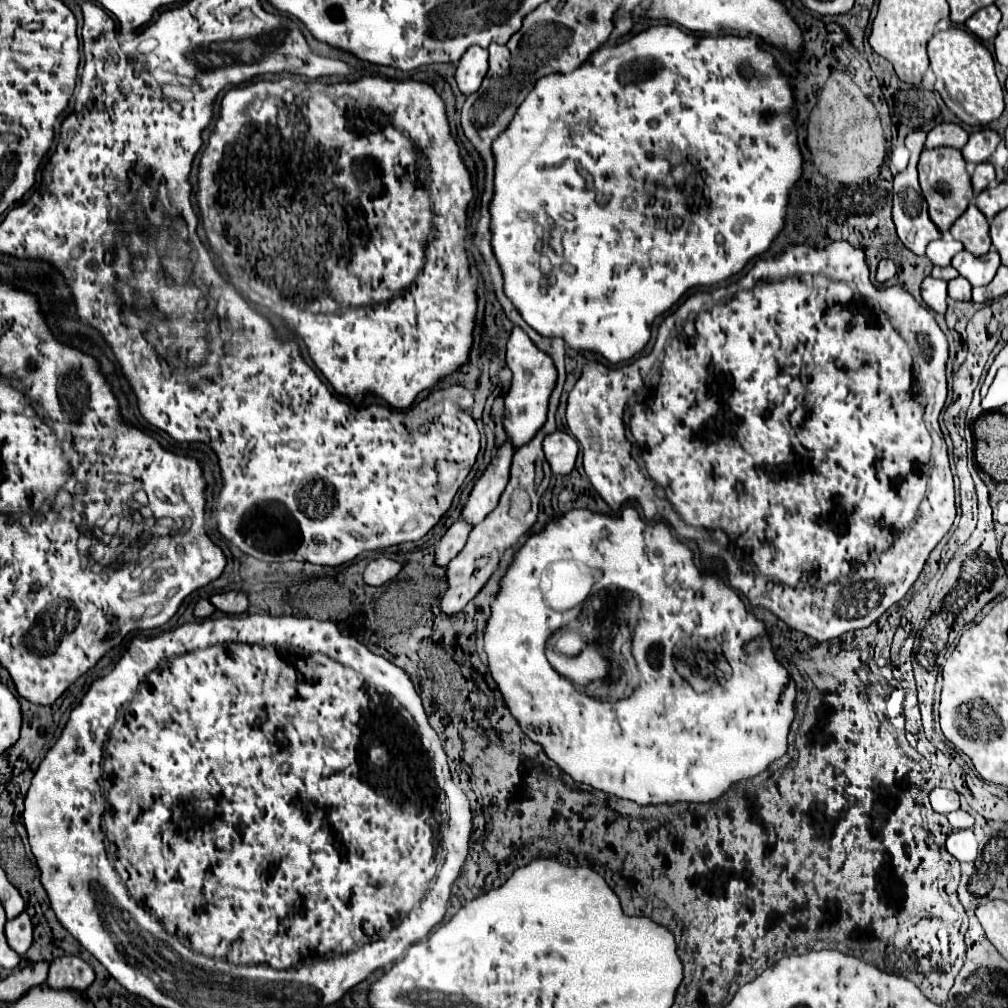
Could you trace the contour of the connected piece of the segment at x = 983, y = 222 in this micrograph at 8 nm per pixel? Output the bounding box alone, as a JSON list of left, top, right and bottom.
[949,205,991,255]

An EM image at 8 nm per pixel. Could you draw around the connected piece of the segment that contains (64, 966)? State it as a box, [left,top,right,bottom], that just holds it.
[47,957,93,993]

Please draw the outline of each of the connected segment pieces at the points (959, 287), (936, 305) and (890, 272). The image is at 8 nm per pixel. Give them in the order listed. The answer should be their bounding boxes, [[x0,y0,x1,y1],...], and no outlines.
[[949,277,971,301],[921,277,947,313],[875,259,897,283]]

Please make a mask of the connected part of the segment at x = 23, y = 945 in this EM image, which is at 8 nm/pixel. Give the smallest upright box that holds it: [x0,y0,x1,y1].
[5,911,33,955]

